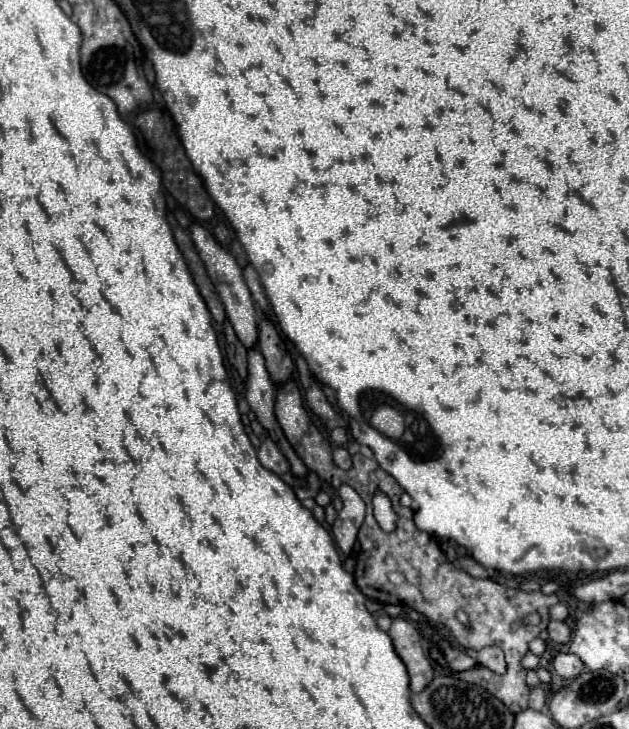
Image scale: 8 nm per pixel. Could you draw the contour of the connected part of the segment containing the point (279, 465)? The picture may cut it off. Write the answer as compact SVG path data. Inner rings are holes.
M267 438L267 440L261 442L257 454L259 454L259 462L267 470L271 470L271 472L275 472L279 476L285 474L285 472L289 472L289 460L285 458L285 454L277 448L277 444L271 438Z

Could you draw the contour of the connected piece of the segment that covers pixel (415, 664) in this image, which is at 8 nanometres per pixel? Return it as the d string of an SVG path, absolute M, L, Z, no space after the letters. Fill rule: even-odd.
M399 616L393 620L389 636L393 638L393 646L401 660L405 662L407 672L411 676L411 692L425 690L431 684L435 670L431 666L427 652L423 650L417 626L407 618Z

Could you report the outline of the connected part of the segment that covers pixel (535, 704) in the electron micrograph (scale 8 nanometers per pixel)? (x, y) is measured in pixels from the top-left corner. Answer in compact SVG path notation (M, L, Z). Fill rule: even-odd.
M535 686L535 688L531 688L529 708L533 708L533 710L541 710L543 704L545 704L545 688L543 688L543 686Z

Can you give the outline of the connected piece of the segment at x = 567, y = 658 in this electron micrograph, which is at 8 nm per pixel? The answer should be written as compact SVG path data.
M559 652L559 654L555 656L555 660L553 660L553 668L555 668L555 672L557 672L561 678L573 680L573 678L577 678L577 676L581 674L583 664L581 664L579 656L569 654L569 652Z

